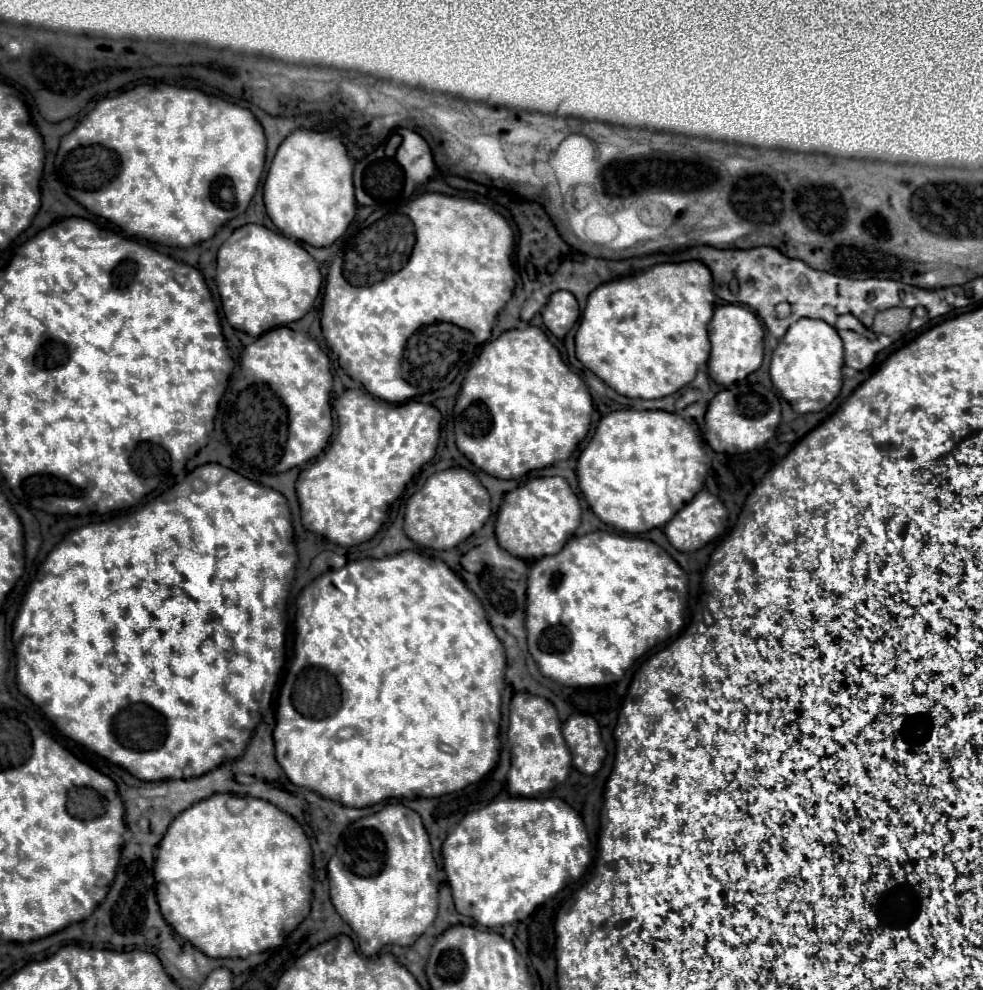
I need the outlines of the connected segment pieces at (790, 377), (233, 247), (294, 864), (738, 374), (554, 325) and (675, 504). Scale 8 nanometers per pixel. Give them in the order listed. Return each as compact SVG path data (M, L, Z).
M799 319L789 327L771 357L771 381L797 413L825 409L841 391L843 343L837 329L821 319Z
M243 225L235 229L233 235L219 247L217 253L217 287L225 317L231 327L245 331L253 337L259 337L261 333L273 327L283 327L287 323L299 321L311 309L323 282L317 261L295 239L275 233L263 225Z
M215 793L181 811L159 843L153 875L163 919L207 957L249 957L273 949L309 915L312 850L301 825L269 801Z
M721 305L715 309L715 315L709 323L711 339L711 357L709 357L709 375L715 383L729 387L731 383L741 381L749 373L757 371L763 361L763 327L757 315L743 305Z
M569 291L553 293L549 297L549 303L541 311L545 327L559 339L565 337L565 333L577 323L579 319L579 303Z
M623 409L609 413L599 421L595 435L579 455L577 479L587 503L603 523L625 533L645 533L655 527L663 527L677 509L689 503L693 495L704 488L709 469L709 459L697 429L681 415L667 411Z

